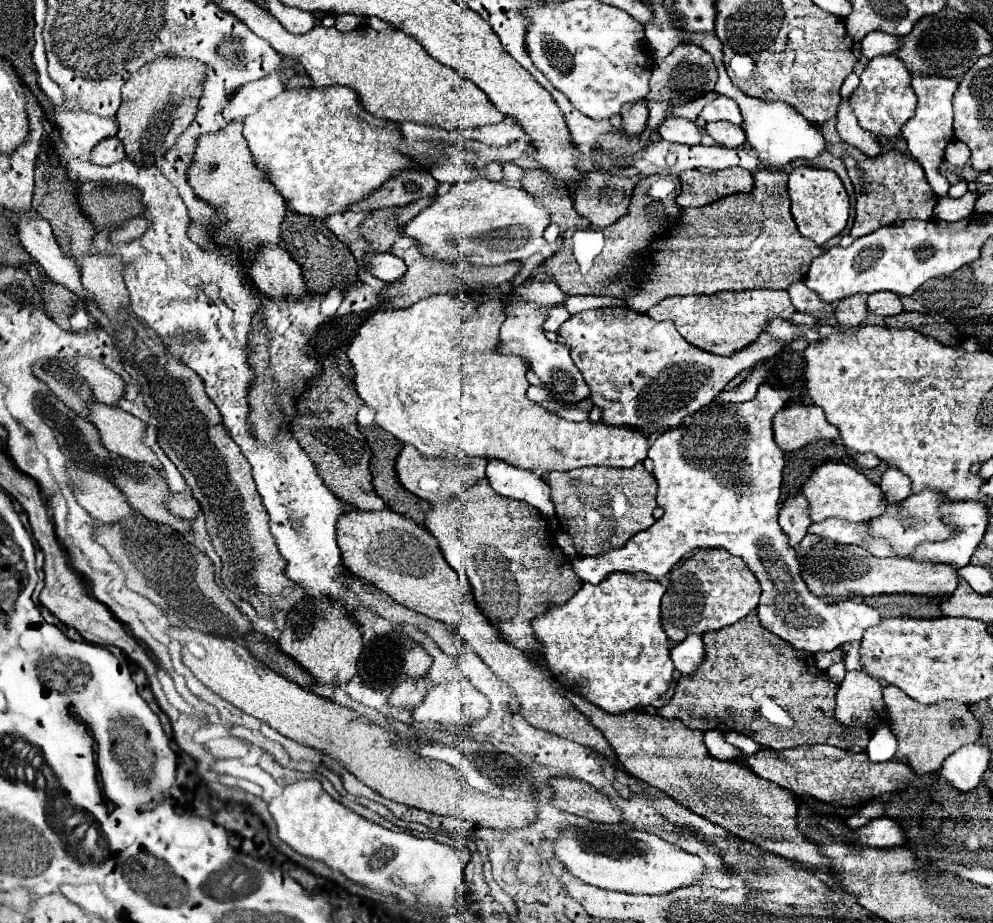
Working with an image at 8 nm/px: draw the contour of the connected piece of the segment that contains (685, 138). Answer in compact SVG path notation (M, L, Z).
M667 118L661 124L661 136L667 142L677 142L677 144L699 144L701 142L701 130L695 122L687 118Z

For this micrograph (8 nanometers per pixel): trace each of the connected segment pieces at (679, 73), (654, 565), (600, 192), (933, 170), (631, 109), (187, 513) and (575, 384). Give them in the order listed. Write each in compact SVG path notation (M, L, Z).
M679 44L665 60L655 62L647 100L671 100L675 104L681 104L697 94L703 96L707 92L713 92L715 82L717 82L717 70L713 66L713 58L695 44Z
M763 384L757 396L749 402L717 404L715 400L709 404L709 408L701 408L701 412L687 416L681 426L665 430L663 436L659 436L649 448L649 458L653 460L653 476L659 482L657 504L665 510L665 514L651 528L635 534L623 548L609 550L601 556L575 558L573 570L577 576L591 584L599 584L611 572L645 572L649 578L661 580L685 554L693 552L695 548L725 548L733 556L745 560L761 584L757 616L763 628L777 634L793 648L805 652L829 652L843 646L845 642L861 640L867 628L881 622L879 612L863 602L857 604L853 600L845 600L827 604L823 598L813 596L801 578L795 550L789 548L789 538L785 532L781 532L777 522L785 460L783 452L773 440L773 416L785 406L791 392L799 390L801 384L795 384L793 388L773 388Z
M587 172L575 190L575 210L593 226L605 228L627 212L631 190L631 178Z
M912 75L911 86L917 94L917 110L915 116L911 120L907 120L907 124L903 124L901 128L901 136L907 140L909 152L911 156L923 166L927 180L931 184L933 192L937 197L948 195L949 182L945 176L941 176L939 172L939 164L943 162L943 154L945 154L945 146L953 140L953 106L951 106L951 98L953 92L957 88L957 82L953 78L941 78L941 76L919 76Z
M645 104L627 106L621 110L621 118L623 118L623 126L621 126L623 132L631 138L637 138L647 128L647 106Z
M171 494L165 504L173 514L177 514L185 520L195 520L197 514L201 514L201 506L197 504L197 500L191 494Z
M523 278L521 284L513 288L509 296L509 304L505 306L507 320L501 326L501 336L499 336L501 342L497 350L505 354L519 354L529 364L529 368L541 378L543 386L549 390L549 396L551 396L551 400L543 402L543 408L549 410L551 414L555 414L557 408L561 406L573 406L589 398L589 386L585 384L579 368L573 364L569 348L565 348L565 344L559 344L559 342L549 342L541 330L543 320L547 318L551 306L555 304L565 304L568 312L573 315L581 310L591 310L591 308L601 308L601 306L623 306L625 302L615 300L615 298L601 298L601 296L565 296L557 288L557 284L551 280L537 282L537 280Z

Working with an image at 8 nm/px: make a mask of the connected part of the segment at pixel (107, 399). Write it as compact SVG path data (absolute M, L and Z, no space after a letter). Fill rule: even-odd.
M91 358L77 360L77 372L91 384L97 402L119 406L119 400L125 394L125 380L119 374Z

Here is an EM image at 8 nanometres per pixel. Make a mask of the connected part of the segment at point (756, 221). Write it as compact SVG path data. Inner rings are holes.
M759 170L751 192L685 210L679 228L669 238L653 244L653 264L639 292L627 298L627 306L635 312L647 312L667 296L757 288L787 290L791 284L801 282L811 260L821 256L823 248L799 234L789 206L787 174Z

